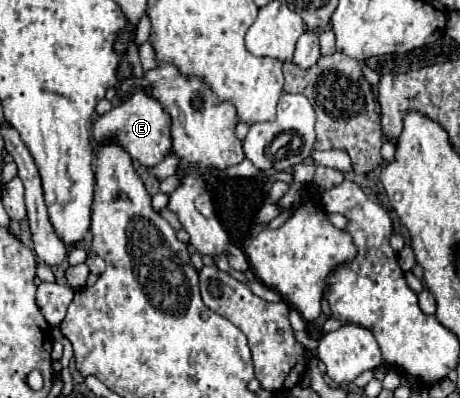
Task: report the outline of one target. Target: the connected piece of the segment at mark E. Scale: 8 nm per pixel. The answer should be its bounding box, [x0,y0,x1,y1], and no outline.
[93,90,171,166]

